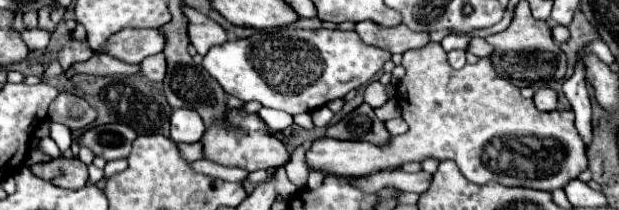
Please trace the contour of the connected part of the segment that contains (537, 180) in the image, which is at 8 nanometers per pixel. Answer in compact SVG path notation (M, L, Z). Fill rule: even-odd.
M427 43L421 49L407 51L401 65L407 69L407 75L397 85L395 99L403 119L409 121L409 131L405 135L391 137L385 147L365 141L335 141L331 137L315 139L311 149L305 153L307 167L321 173L361 177L375 171L399 169L405 161L423 161L425 157L435 157L439 161L453 159L465 179L475 185L497 181L507 187L529 187L541 191L563 189L569 179L577 179L577 175L587 169L585 143L579 139L579 131L575 131L571 111L537 111L533 99L523 99L515 85L493 71L489 59L479 59L475 65L465 65L463 69L455 71L449 65L443 47L439 43Z

